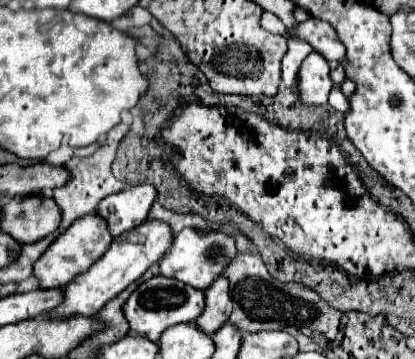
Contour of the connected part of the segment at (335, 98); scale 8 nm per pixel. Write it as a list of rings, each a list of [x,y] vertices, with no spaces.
[[[335,84],[328,98],[328,104],[336,111],[345,113],[350,105],[349,99],[341,92],[340,84]]]

